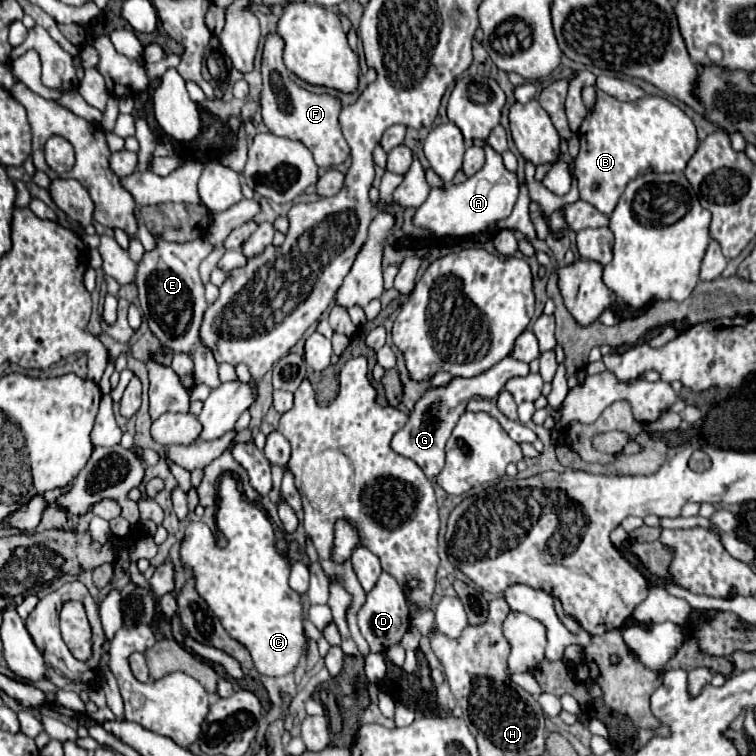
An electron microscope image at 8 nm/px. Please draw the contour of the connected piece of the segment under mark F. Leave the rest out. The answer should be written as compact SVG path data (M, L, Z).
M269 34L265 48L263 48L263 92L261 92L261 116L263 124L269 128L269 132L285 138L297 138L305 142L305 146L311 150L315 164L319 168L335 168L349 156L349 144L341 134L339 126L339 112L341 112L341 100L331 94L315 94L309 92L297 82L291 80L289 70L283 64L283 46L281 38L277 34Z

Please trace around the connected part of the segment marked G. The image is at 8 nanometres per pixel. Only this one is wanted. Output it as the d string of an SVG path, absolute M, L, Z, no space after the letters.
M513 356L503 358L497 366L493 366L493 370L487 370L485 374L479 374L477 378L453 378L453 382L447 388L431 388L413 408L409 422L393 436L391 440L391 448L413 460L423 472L425 476L431 480L441 472L441 466L445 466L445 442L449 438L449 434L453 432L453 426L457 424L459 416L465 412L465 404L475 396L483 396L483 398L493 398L497 396L507 380L515 378L515 376L527 376L529 374L529 364L515 360Z

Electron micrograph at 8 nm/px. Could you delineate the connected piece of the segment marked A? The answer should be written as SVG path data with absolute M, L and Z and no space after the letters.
M485 146L485 166L471 178L467 178L461 184L443 184L443 186L433 186L427 200L415 210L413 224L417 228L431 230L437 238L445 236L473 236L483 232L485 228L493 226L495 222L507 218L517 202L517 174L509 172L503 166L501 154L497 154L491 146Z

